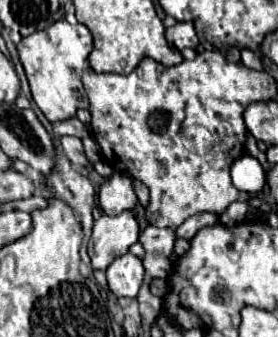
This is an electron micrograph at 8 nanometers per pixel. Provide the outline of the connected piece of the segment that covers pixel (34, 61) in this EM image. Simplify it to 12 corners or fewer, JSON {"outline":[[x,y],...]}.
{"outline":[[55,21],[17,43],[49,121],[89,107],[85,25]]}

